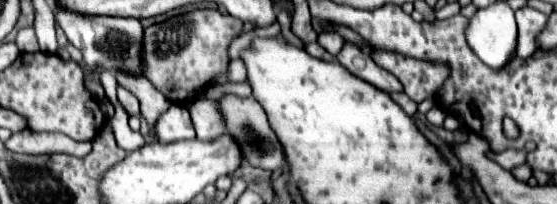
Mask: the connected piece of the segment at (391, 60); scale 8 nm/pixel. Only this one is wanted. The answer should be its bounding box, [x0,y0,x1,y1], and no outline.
[371,52,451,102]

